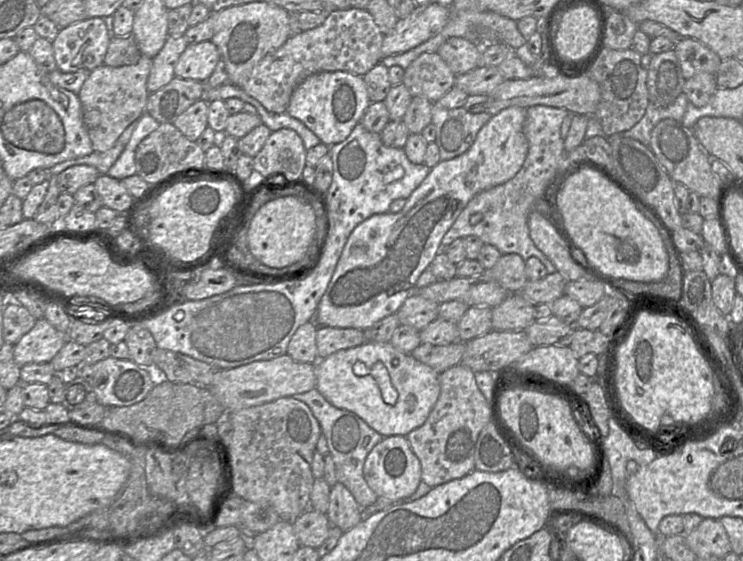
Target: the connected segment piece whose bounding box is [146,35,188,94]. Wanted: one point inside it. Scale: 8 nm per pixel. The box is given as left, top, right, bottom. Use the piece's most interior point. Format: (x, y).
(162, 71)

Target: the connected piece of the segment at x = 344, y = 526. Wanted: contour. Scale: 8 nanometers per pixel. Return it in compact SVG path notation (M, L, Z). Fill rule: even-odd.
M337 482L330 490L327 517L332 526L346 532L362 521L362 508L358 505L350 491Z

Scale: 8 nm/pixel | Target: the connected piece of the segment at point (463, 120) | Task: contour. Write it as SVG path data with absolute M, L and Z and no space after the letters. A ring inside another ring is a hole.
M432 102L432 122L436 128L436 139L440 151L440 159L448 160L466 152L474 143L479 130L492 117L488 112L470 113L464 107L455 109L443 108L436 102Z

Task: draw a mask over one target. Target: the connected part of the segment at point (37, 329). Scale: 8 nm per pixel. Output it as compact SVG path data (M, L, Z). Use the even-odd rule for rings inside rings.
M44 318L38 319L34 327L13 345L14 360L20 366L50 363L67 339L67 333L57 330Z

